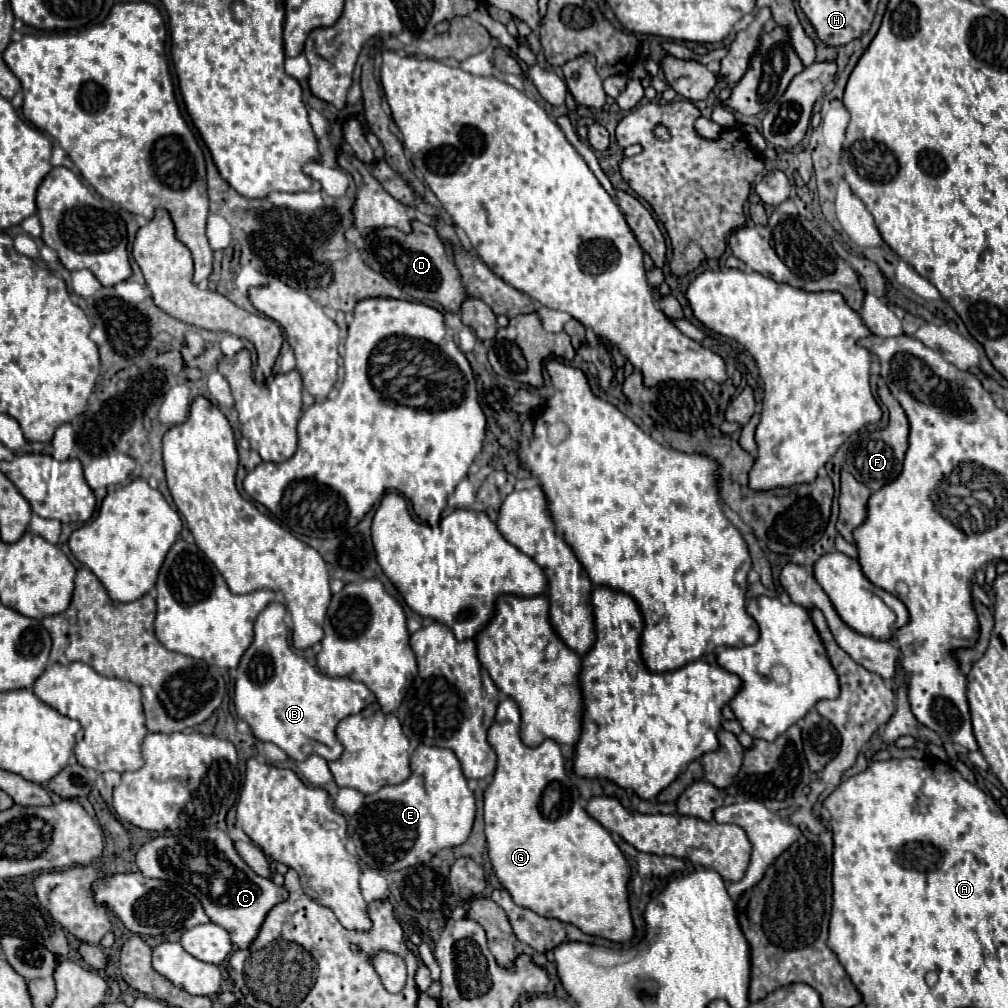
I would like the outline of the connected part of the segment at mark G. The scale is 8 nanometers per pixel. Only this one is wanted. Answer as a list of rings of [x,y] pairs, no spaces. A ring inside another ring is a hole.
[[[508,698],[498,704],[494,722],[488,728],[488,744],[494,748],[498,764],[492,782],[484,790],[484,834],[496,878],[518,906],[530,908],[538,916],[562,920],[580,928],[584,934],[628,942],[634,936],[634,924],[626,894],[630,876],[627,860],[610,834],[580,806],[578,790],[566,776],[560,746],[554,740],[544,740],[538,748],[530,748],[520,740],[518,732],[520,712],[516,702]]]

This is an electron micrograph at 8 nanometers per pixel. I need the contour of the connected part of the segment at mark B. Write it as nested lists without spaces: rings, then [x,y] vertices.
[[[268,604],[254,622],[254,642],[240,658],[234,684],[234,706],[252,734],[260,742],[280,746],[292,760],[304,762],[316,753],[324,760],[338,760],[342,744],[334,730],[340,720],[358,714],[376,702],[366,684],[350,678],[330,678],[296,656],[288,643],[288,626],[284,624],[284,604]]]

